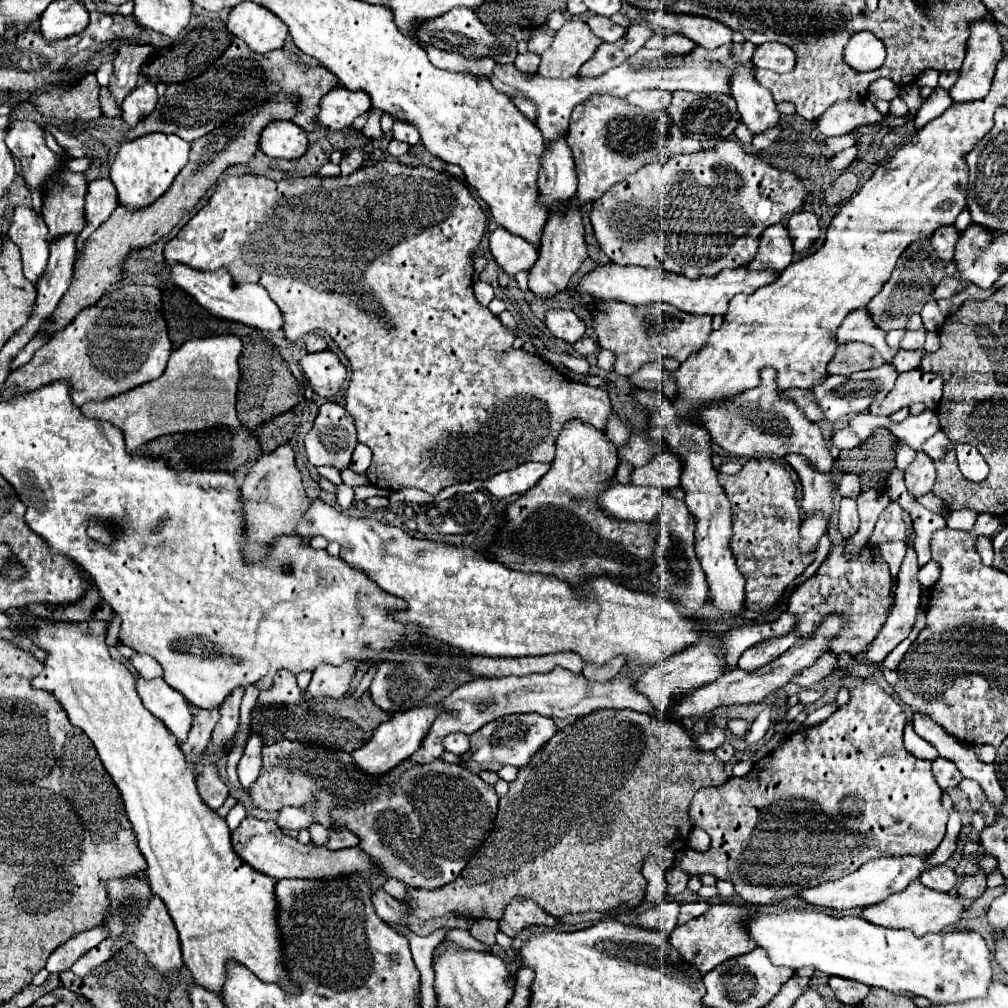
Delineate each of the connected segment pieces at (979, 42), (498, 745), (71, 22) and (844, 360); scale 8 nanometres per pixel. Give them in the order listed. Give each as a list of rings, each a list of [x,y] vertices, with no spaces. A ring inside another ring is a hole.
[[[990,19],[974,21],[970,31],[972,33],[970,33],[970,39],[968,39],[968,55],[966,55],[966,59],[962,63],[958,81],[950,89],[950,97],[952,97],[954,103],[968,103],[968,101],[978,101],[978,99],[986,97],[986,93],[990,91],[990,83],[992,83],[992,77],[994,77],[996,65],[1004,55],[1002,37],[1000,37],[996,25]]]
[[[524,713],[524,715],[506,715],[492,723],[486,723],[478,733],[470,735],[470,753],[462,755],[460,765],[472,773],[480,771],[500,771],[504,765],[524,767],[530,763],[534,753],[542,749],[548,739],[556,733],[556,725],[550,717]]]
[[[54,1],[40,17],[40,31],[48,41],[66,39],[88,25],[88,11],[82,1]]]
[[[850,343],[844,349],[836,351],[834,359],[828,363],[828,373],[830,375],[850,375],[856,371],[880,367],[882,363],[884,359],[874,347],[866,343]]]

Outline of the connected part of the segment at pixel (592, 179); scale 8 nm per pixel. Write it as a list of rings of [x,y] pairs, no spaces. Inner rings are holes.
[[[594,95],[590,97],[590,101],[574,107],[566,141],[570,141],[570,149],[574,153],[578,199],[582,203],[596,201],[614,183],[642,169],[646,163],[658,161],[660,157],[668,159],[678,153],[698,153],[702,149],[702,143],[686,137],[674,125],[674,121],[666,117],[666,113],[642,113],[640,107],[630,105],[626,99],[606,95]],[[642,139],[644,143],[640,143]]]

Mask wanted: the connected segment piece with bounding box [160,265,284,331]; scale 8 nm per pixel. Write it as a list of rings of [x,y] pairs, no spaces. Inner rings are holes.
[[[176,265],[174,271],[164,267],[164,273],[160,273],[164,281],[172,281],[186,293],[190,293],[204,309],[212,311],[216,317],[224,317],[230,321],[238,321],[244,325],[258,327],[262,331],[280,331],[282,329],[282,313],[276,307],[276,303],[268,297],[268,293],[256,285],[256,283],[240,283],[236,285],[226,269],[218,271],[196,271],[186,265]]]

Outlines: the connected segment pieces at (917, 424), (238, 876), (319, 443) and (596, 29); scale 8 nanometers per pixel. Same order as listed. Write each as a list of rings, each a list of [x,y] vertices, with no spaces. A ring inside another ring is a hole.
[[[926,409],[926,411],[922,411],[922,413],[916,415],[916,417],[910,415],[910,417],[906,417],[902,423],[898,423],[898,425],[890,425],[890,431],[892,431],[898,439],[906,441],[912,449],[920,451],[922,443],[924,443],[928,437],[932,437],[936,431],[940,431],[938,415],[936,415],[934,409]]]
[[[36,619],[36,627],[32,631],[24,631],[24,635],[48,651],[44,671],[32,681],[32,685],[52,693],[62,703],[70,723],[80,727],[90,737],[106,771],[122,793],[128,819],[138,839],[138,849],[148,863],[146,879],[152,893],[166,903],[168,913],[174,919],[182,941],[184,965],[190,969],[194,983],[220,995],[226,981],[226,965],[236,961],[256,973],[256,977],[264,983],[276,983],[288,993],[300,993],[298,983],[292,981],[284,969],[278,903],[274,897],[276,879],[258,873],[246,865],[238,853],[234,853],[230,839],[232,833],[226,821],[202,801],[196,789],[194,773],[188,771],[184,753],[178,749],[174,737],[168,733],[162,721],[158,721],[142,705],[134,675],[124,663],[110,657],[104,641],[106,625],[96,619],[84,623],[48,623]]]
[[[324,403],[316,415],[314,427],[304,437],[310,465],[332,465],[346,469],[358,439],[354,419],[338,403]]]
[[[600,15],[590,17],[586,23],[590,25],[592,33],[594,33],[594,35],[598,35],[598,37],[600,37],[602,41],[606,41],[606,43],[614,43],[614,41],[622,39],[622,37],[624,37],[624,33],[626,33],[626,29],[622,29],[620,25],[612,23],[610,19],[600,17]]]

